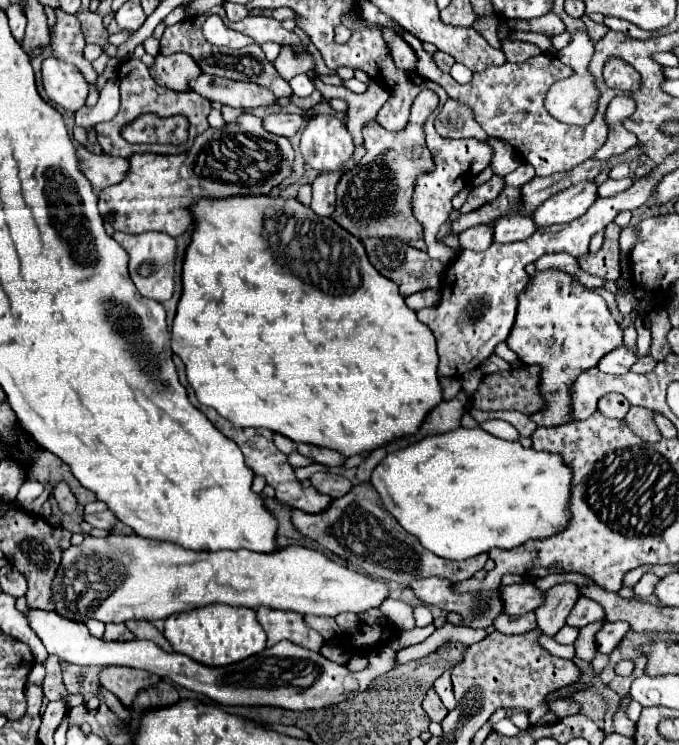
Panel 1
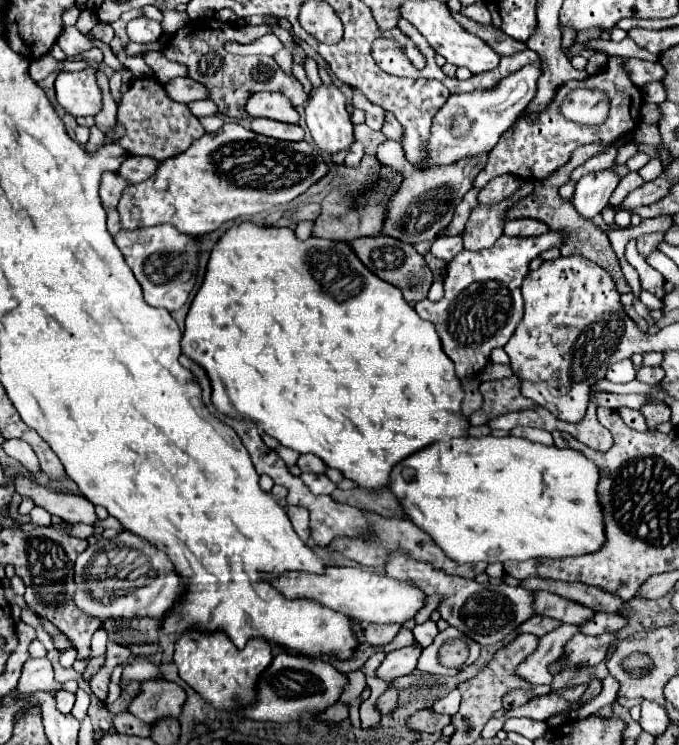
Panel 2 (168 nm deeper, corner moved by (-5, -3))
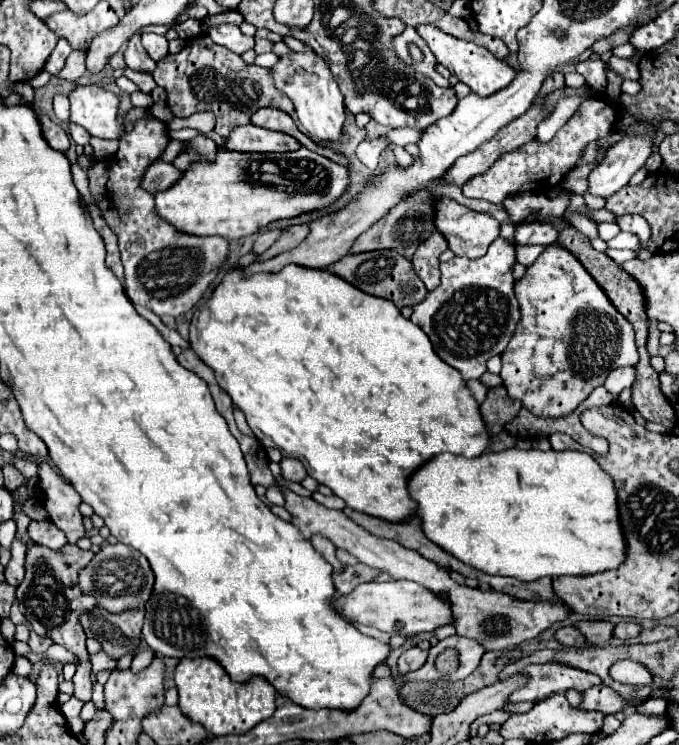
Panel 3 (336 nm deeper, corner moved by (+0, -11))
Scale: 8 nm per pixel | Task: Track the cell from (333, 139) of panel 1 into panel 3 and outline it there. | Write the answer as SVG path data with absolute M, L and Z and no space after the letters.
M316 51L306 53L290 53L282 55L278 63L270 69L274 85L286 97L292 99L296 115L304 127L304 133L314 141L336 141L342 135L342 125L346 117L344 97L338 89L338 83L326 63Z

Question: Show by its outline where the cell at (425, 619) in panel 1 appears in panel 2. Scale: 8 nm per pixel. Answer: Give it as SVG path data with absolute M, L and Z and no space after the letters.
M429 619L429 621L425 621L425 623L421 623L421 625L415 627L415 641L419 641L423 647L427 647L429 643L433 643L433 639L435 639L437 633L439 633L437 625Z

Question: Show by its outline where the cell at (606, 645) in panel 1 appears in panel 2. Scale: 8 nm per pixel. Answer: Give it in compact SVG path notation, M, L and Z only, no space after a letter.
M577 633L573 639L565 645L565 655L567 655L567 667L593 667L601 663L607 657L609 645L615 641L615 633L603 633L603 635L583 635Z

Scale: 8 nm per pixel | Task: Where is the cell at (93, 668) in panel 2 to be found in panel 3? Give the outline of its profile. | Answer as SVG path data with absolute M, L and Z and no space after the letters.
M104 650L96 654L90 655L90 661L92 663L92 673L96 675L102 670L112 671L116 668L117 661L111 658Z

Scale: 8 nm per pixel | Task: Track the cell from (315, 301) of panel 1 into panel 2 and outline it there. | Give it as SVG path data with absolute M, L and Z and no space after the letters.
M251 221L235 223L225 231L225 235L215 243L205 279L201 289L197 291L191 309L185 319L185 331L181 339L181 351L197 365L207 371L211 381L211 401L213 407L233 419L243 419L255 423L261 431L277 439L283 447L289 447L297 453L313 453L323 459L329 467L343 471L347 479L359 483L359 487L385 487L389 479L389 471L395 463L409 457L411 453L431 445L433 441L447 441L451 437L465 437L469 421L461 415L463 391L461 383L455 377L451 359L441 349L441 339L433 327L433 323L423 321L415 309L403 299L401 289L385 283L377 275L373 275L351 249L349 243L331 241L321 237L309 237L307 241L297 239L293 227L269 227Z

